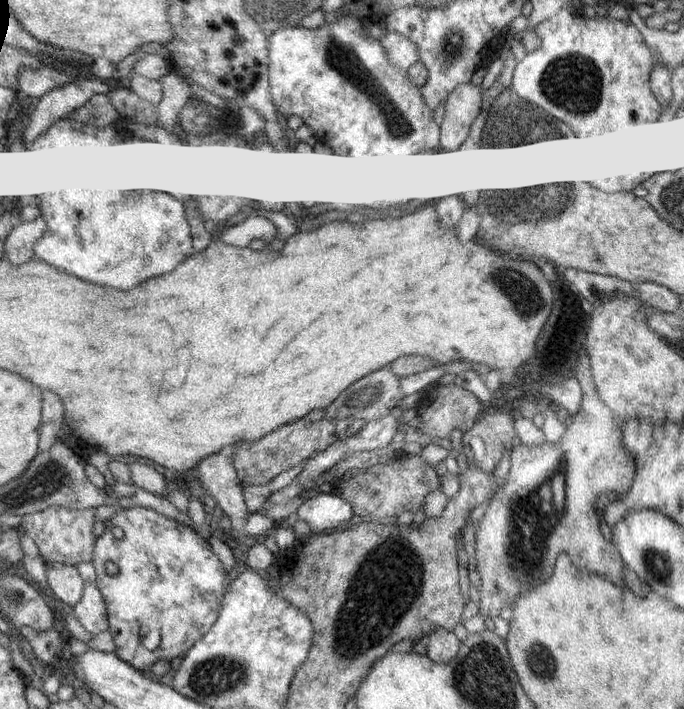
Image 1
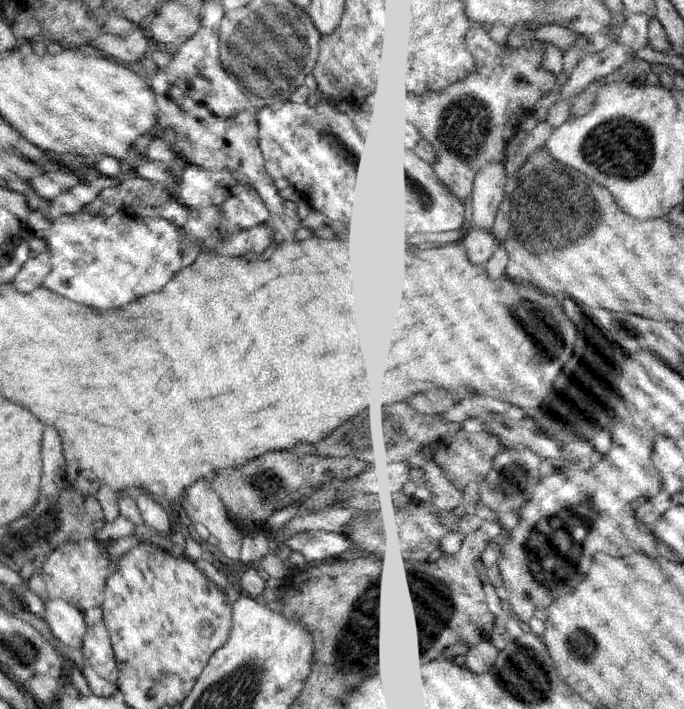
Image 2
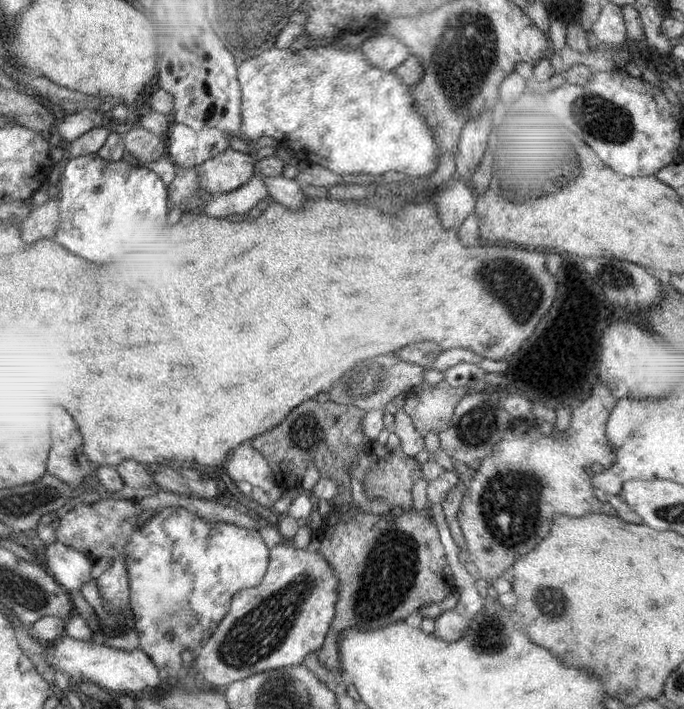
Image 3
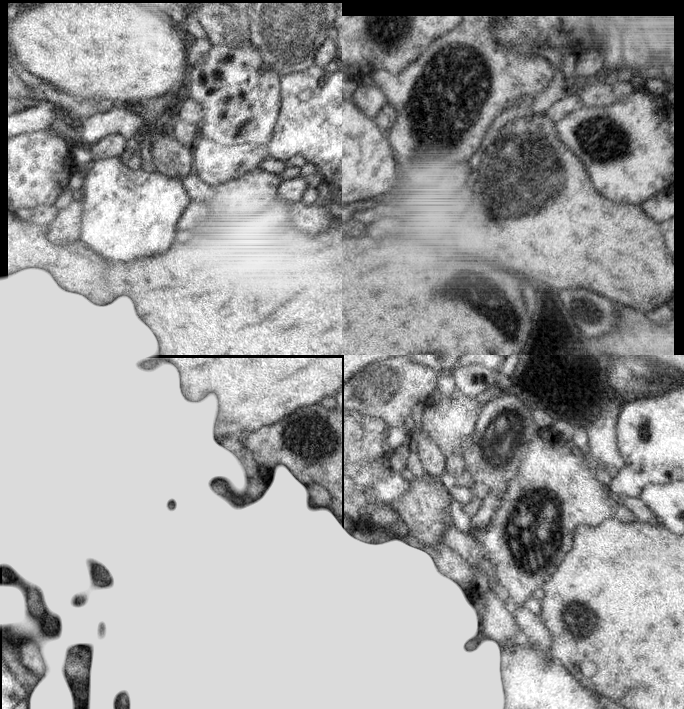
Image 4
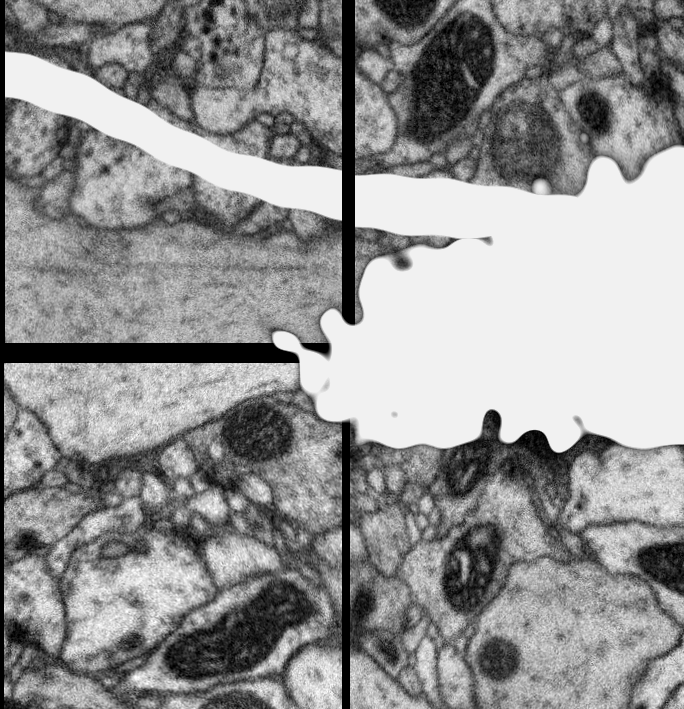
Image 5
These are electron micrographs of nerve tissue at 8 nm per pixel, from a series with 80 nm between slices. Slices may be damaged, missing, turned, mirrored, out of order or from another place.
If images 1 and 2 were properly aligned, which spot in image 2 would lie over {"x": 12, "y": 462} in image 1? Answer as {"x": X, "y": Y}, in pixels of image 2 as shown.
{"x": 17, "y": 499}

